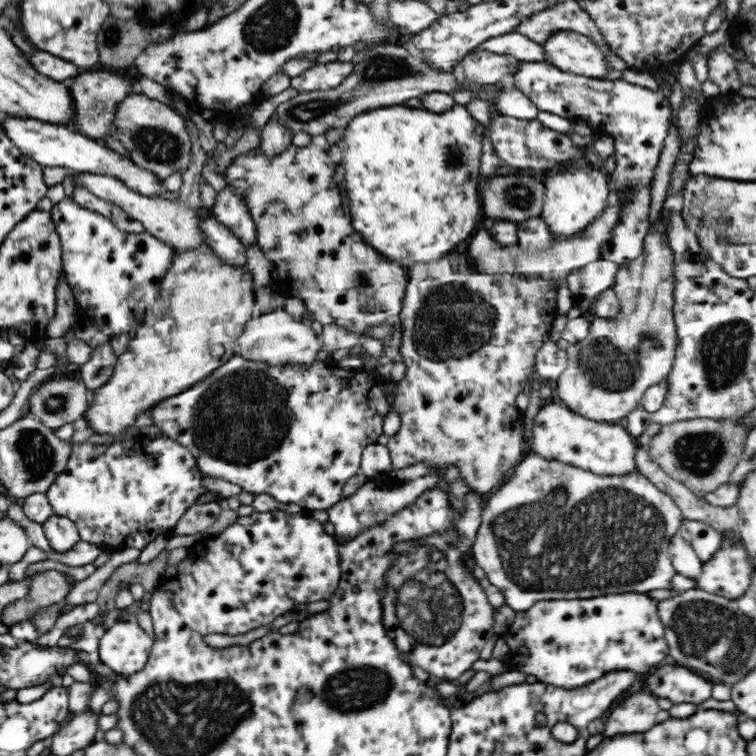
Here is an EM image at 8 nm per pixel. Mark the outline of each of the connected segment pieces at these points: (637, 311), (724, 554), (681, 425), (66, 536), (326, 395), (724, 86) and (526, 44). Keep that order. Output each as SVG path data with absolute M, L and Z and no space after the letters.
M663 209L658 226L644 238L644 253L619 266L615 274L611 288L620 299L616 322L600 326L602 320L596 317L598 324L592 320L590 334L566 350L567 367L556 380L554 400L588 420L622 423L640 406L646 389L667 378L674 363L678 347L672 312L674 255L665 240L666 217Z
M723 540L722 550L703 563L697 586L720 599L740 599L752 572L746 563L746 553L744 544L734 546L731 540Z
M692 418L692 420L674 422L666 426L662 425L659 433L651 438L645 448L650 458L670 478L687 486L688 490L693 492L698 500L705 502L706 494L714 492L719 486L730 480L730 474L732 474L739 460L748 459L743 453L743 444L750 430L752 428L739 426L732 419Z
M50 515L41 522L43 533L46 535L52 550L64 552L81 538L78 534L76 523L60 515Z
M234 354L222 366L216 367L204 380L196 382L186 390L180 391L180 394L164 398L162 402L151 406L146 412L153 420L153 424L158 426L162 433L184 445L193 454L197 470L202 479L226 480L226 482L238 484L244 491L253 495L268 493L278 502L286 504L296 502L304 512L309 512L312 510L325 510L331 504L336 504L343 498L344 483L359 474L361 454L364 452L365 446L377 442L377 438L383 433L384 415L392 409L394 392L390 396L385 396L382 392L382 387L385 384L384 377L379 373L373 378L372 375L363 372L362 368L346 370L336 364L323 361L314 361L308 364L268 366L263 362L244 360Z
M723 47L714 49L707 58L708 78L716 84L722 93L737 91L743 84L736 70L737 60Z
M512 31L498 35L482 43L476 49L514 56L518 61L548 62L547 54L541 44L518 32Z

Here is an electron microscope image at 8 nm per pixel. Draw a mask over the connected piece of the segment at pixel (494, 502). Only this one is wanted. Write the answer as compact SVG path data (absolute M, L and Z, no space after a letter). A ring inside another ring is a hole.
M537 454L525 455L515 466L507 481L486 497L482 522L478 528L478 536L473 546L473 556L478 568L482 569L489 583L497 588L504 597L504 605L515 612L529 610L540 600L574 600L590 599L605 596L606 594L650 593L652 590L671 590L672 576L677 572L672 564L669 553L669 542L677 533L684 515L676 503L664 494L664 491L652 484L644 475L628 474L628 476L600 476L589 470L584 470L560 461L548 461Z

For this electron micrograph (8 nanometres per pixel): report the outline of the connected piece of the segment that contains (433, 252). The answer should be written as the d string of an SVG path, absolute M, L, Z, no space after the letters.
M461 104L452 105L445 113L390 106L356 116L337 143L342 150L340 165L346 170L349 213L355 231L377 252L404 268L438 261L454 252L462 240L472 236L481 217L478 178L484 132L485 126Z

